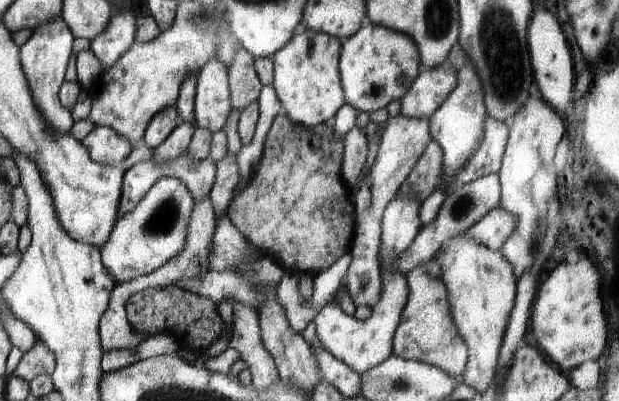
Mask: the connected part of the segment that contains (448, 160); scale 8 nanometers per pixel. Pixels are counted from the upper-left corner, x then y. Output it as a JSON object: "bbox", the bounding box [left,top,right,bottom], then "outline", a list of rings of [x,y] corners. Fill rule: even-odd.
{"bbox":[429,43,487,186],"outline":[[[458,43],[451,47],[450,53],[442,65],[446,64],[456,69],[458,85],[446,97],[446,101],[432,113],[429,117],[429,123],[430,135],[432,139],[438,141],[438,145],[442,147],[444,153],[444,171],[442,171],[442,177],[444,177],[444,185],[448,186],[451,177],[455,176],[455,173],[463,167],[468,157],[471,157],[472,153],[480,145],[482,133],[484,133],[484,119],[486,119],[487,111],[484,103],[484,89],[482,89],[477,69],[472,65],[472,62]]]}

